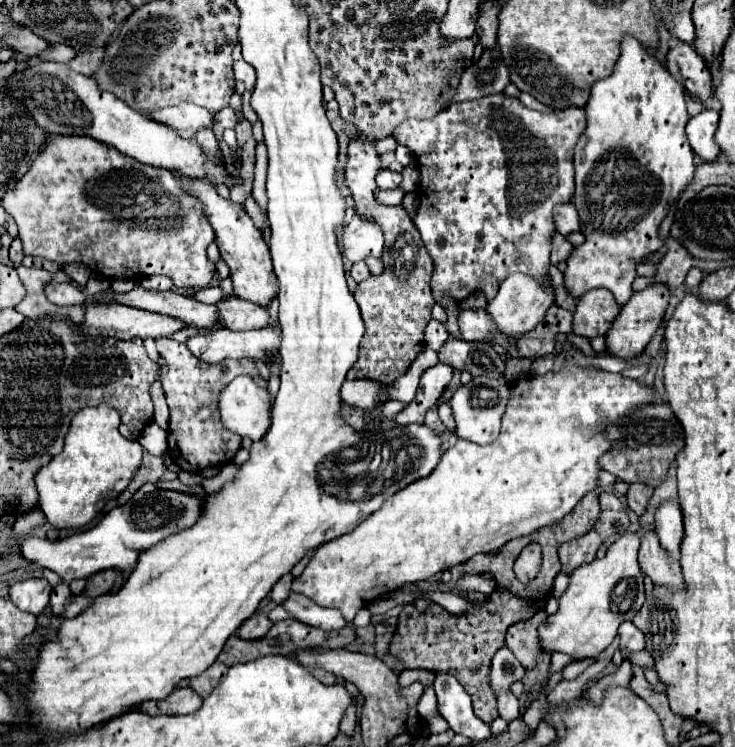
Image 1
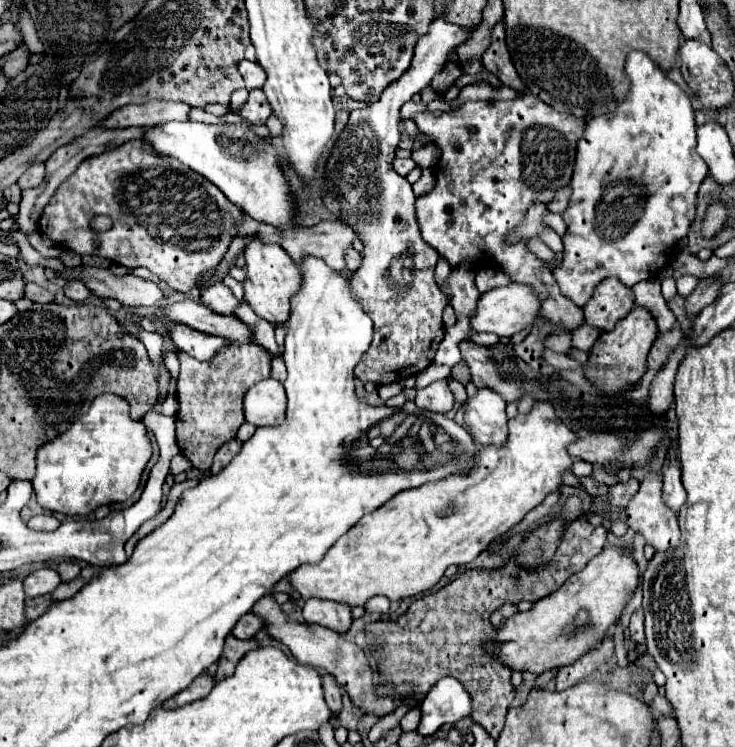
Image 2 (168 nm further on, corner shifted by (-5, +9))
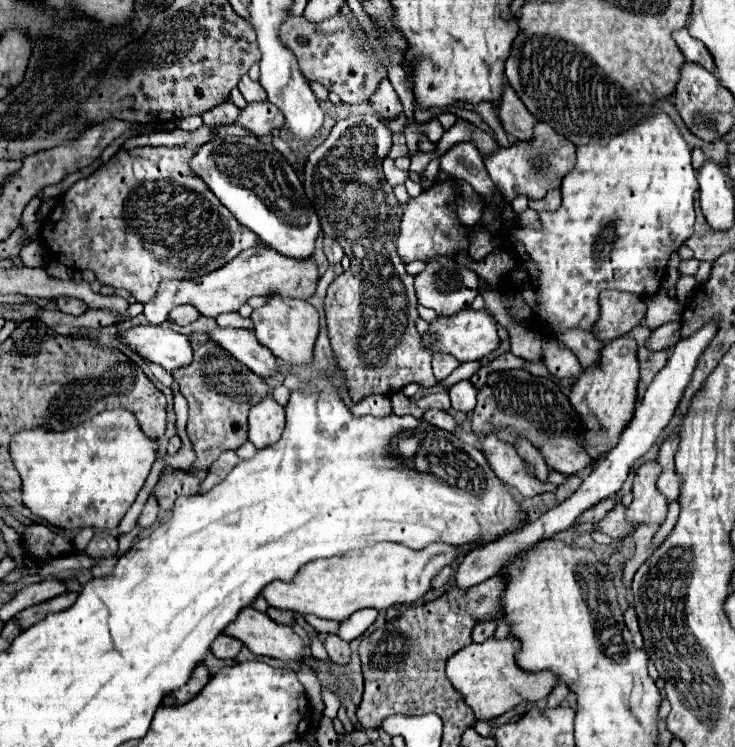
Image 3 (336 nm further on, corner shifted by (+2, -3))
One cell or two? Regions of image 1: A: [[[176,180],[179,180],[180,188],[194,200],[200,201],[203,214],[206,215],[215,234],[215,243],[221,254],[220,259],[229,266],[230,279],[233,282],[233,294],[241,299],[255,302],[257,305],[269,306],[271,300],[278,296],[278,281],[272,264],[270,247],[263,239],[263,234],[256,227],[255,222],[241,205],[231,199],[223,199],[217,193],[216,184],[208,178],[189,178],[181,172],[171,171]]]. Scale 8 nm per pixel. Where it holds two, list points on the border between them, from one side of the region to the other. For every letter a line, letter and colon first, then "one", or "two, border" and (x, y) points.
A: one

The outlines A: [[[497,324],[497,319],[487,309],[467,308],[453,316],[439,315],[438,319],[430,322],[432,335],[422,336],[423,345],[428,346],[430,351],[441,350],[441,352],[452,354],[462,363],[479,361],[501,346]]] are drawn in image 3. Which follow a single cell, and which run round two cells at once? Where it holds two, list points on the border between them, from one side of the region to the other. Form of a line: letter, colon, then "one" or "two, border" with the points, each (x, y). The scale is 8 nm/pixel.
A: one

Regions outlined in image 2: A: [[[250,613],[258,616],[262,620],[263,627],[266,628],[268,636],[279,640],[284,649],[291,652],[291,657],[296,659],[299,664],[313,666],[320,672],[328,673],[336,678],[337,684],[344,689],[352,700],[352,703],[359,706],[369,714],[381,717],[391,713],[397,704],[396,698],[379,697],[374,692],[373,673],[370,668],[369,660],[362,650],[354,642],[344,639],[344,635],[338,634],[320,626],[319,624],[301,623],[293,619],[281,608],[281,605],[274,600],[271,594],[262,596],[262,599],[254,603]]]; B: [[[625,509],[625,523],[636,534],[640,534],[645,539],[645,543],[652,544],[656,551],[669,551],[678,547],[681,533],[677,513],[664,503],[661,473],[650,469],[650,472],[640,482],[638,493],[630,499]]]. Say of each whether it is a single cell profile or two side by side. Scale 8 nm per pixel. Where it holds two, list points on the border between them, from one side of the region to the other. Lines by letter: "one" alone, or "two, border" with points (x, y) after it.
A: one
B: one

